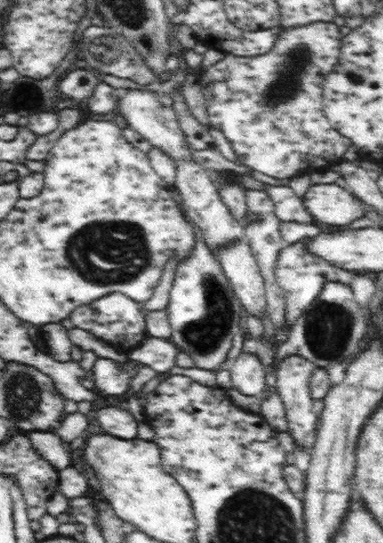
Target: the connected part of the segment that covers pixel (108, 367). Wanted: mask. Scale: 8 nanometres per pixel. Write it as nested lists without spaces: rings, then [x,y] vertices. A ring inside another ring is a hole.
[[[97,358],[91,375],[94,387],[97,387],[101,393],[113,395],[113,397],[121,397],[123,393],[130,391],[131,377],[122,366],[123,363],[117,363],[108,358]]]

